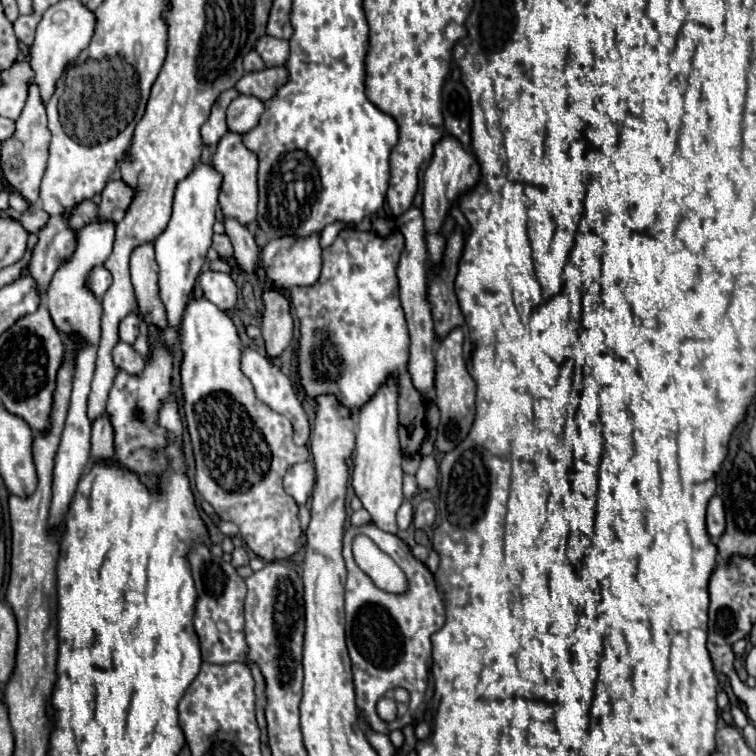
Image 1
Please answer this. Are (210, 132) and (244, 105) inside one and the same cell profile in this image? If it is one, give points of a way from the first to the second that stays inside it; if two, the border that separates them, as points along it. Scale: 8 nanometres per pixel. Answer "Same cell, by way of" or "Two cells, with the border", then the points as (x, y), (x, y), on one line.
Two cells, with the border (228, 131), (226, 123), (227, 110), (230, 106), (230, 103), (235, 98), (237, 98), (237, 96), (240, 95)

